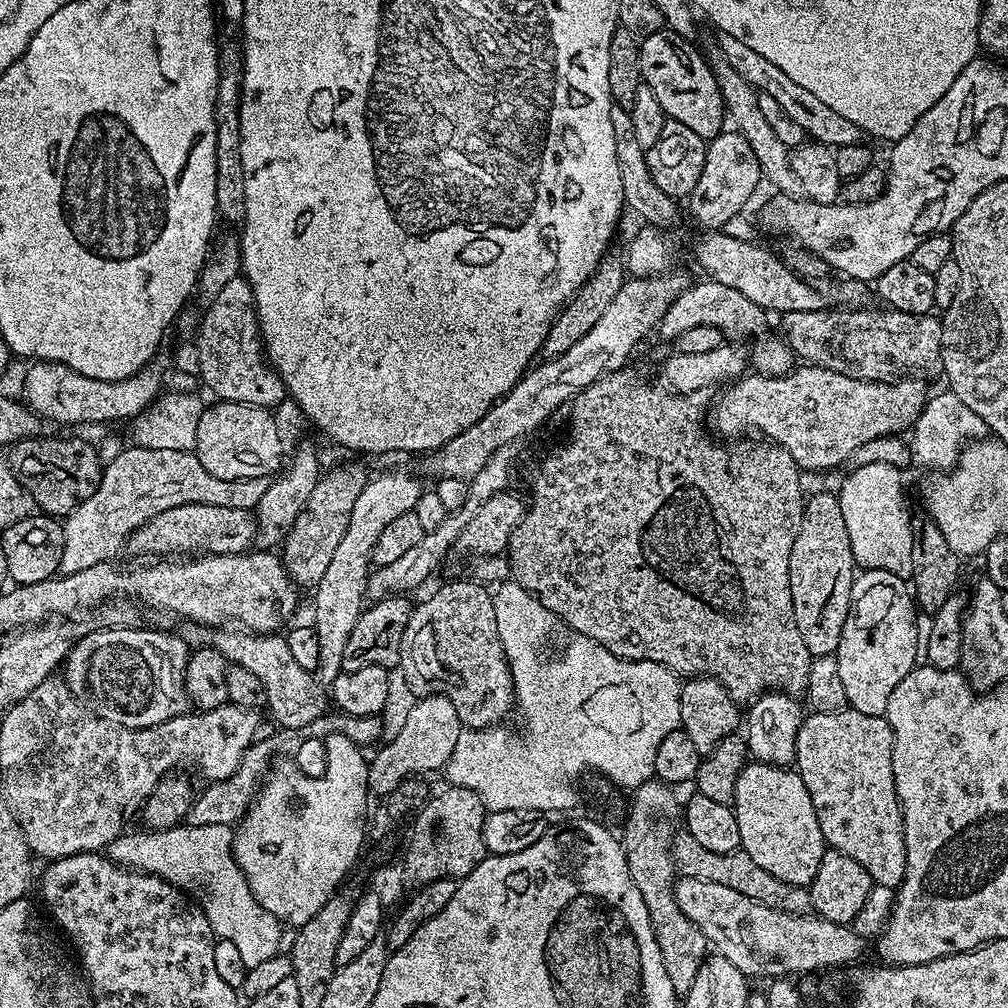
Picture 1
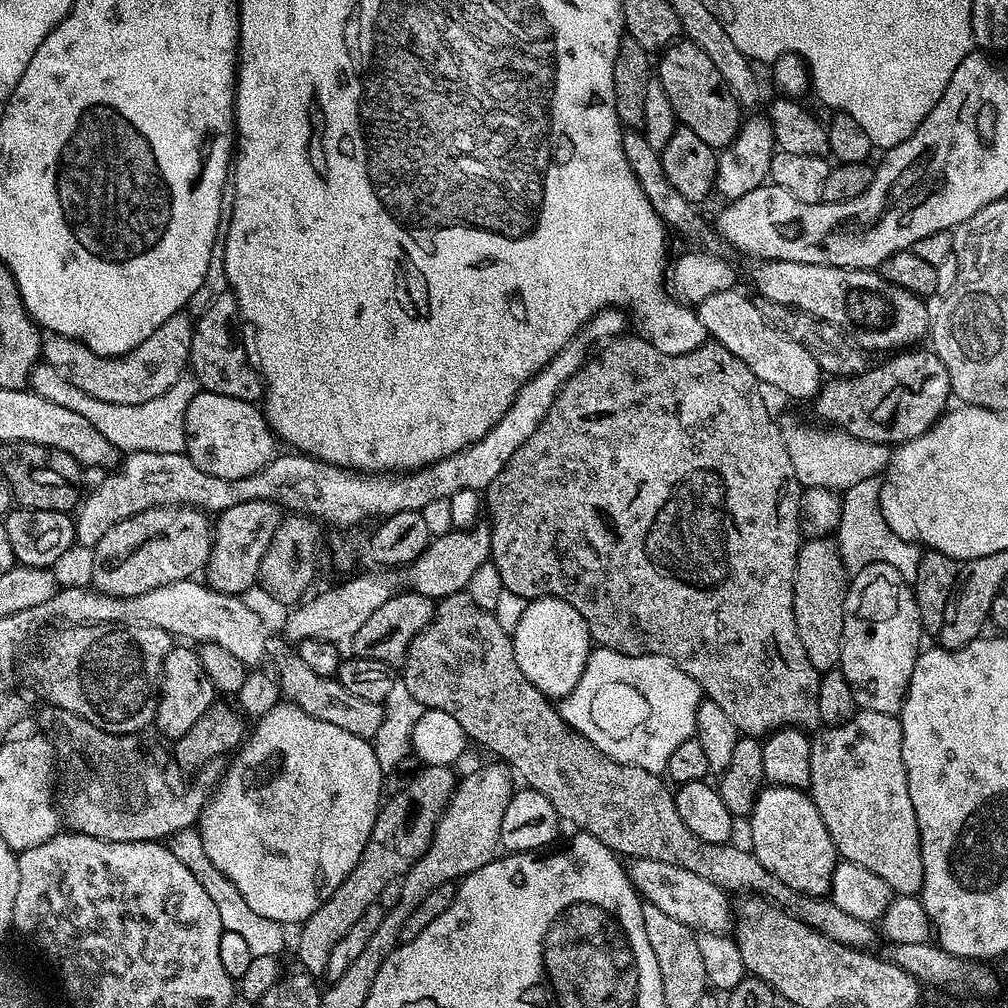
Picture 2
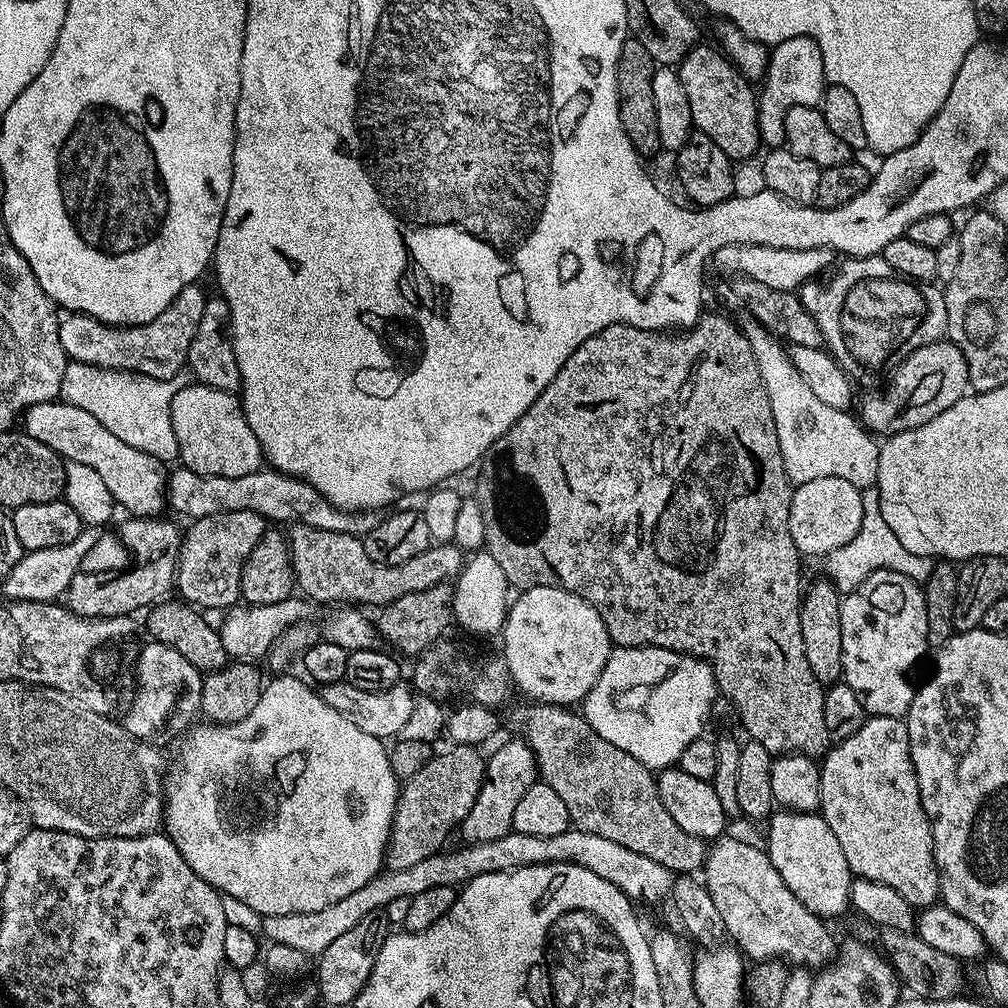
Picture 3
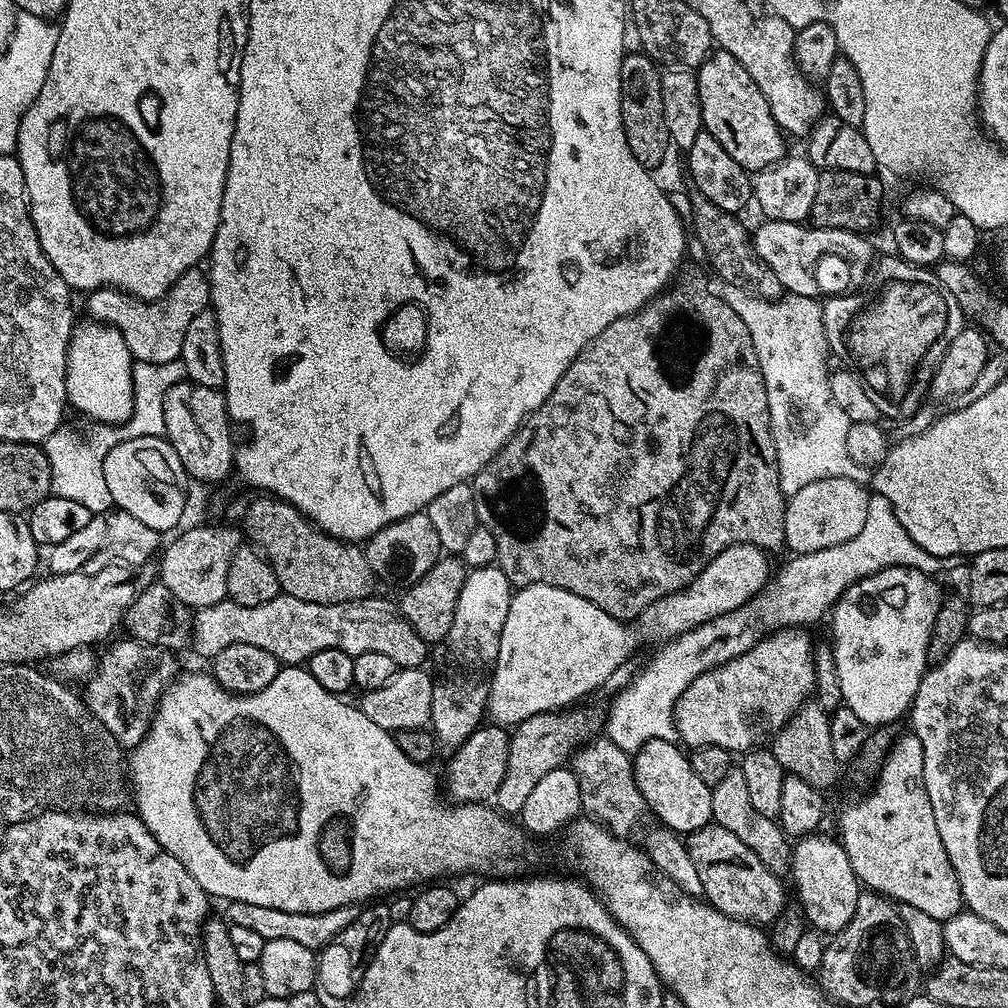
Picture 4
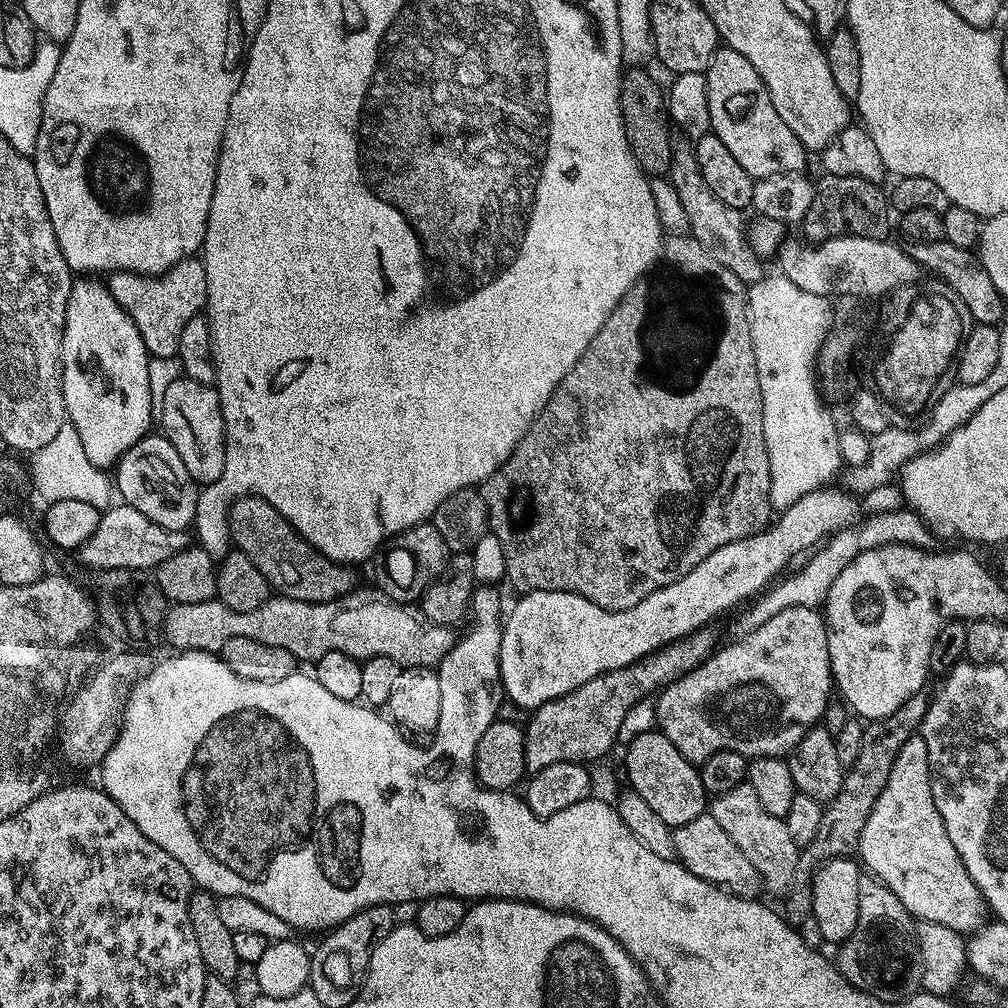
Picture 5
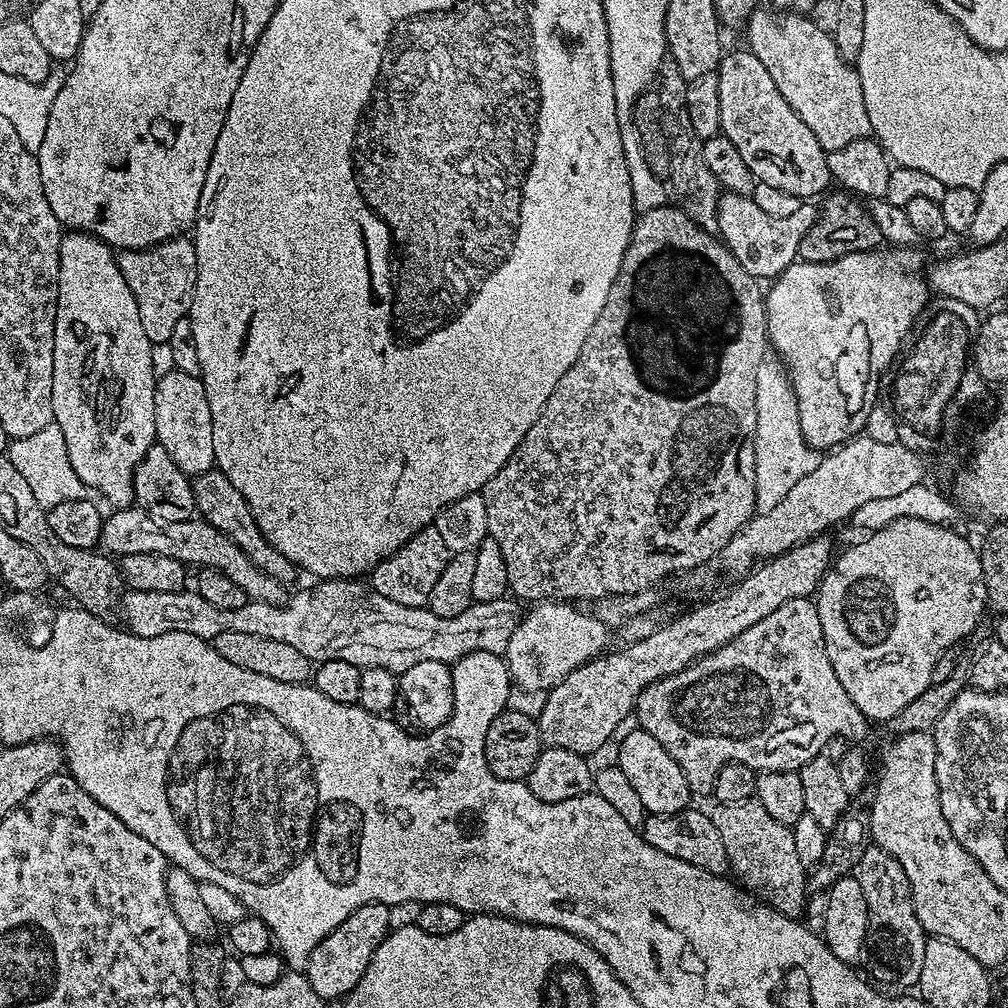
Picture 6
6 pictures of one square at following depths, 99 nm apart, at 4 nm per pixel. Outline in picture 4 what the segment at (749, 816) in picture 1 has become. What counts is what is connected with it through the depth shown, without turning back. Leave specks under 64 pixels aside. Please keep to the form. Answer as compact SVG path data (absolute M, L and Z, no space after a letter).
M813 834L795 841L790 877L796 883L796 896L800 899L798 908L805 921L821 934L835 934L854 918L854 906L858 906L862 885L854 874L854 866L850 866L843 843L820 835Z

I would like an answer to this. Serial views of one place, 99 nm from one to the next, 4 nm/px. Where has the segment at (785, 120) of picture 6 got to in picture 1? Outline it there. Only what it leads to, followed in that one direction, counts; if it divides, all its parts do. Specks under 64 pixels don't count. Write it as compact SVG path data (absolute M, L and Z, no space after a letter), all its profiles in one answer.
M668 27L643 37L638 44L638 66L642 83L650 86L654 98L658 98L658 106L662 106L665 117L682 122L682 126L690 126L694 134L698 134L705 142L718 135L726 124L724 99L709 65L700 61L695 52L693 41L682 38L671 32Z

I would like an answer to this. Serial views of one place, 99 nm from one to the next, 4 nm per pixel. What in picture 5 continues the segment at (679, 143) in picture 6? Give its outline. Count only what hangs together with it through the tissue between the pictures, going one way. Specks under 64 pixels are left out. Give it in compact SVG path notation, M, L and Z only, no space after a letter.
M680 138L673 143L670 179L674 190L678 190L682 210L686 210L687 231L692 239L700 243L717 262L726 266L726 270L730 270L730 274L734 274L744 285L761 280L766 274L765 261L756 256L748 244L746 220L740 217L743 216L741 209L726 206L726 202L714 198L706 182L702 182L695 147L687 139Z

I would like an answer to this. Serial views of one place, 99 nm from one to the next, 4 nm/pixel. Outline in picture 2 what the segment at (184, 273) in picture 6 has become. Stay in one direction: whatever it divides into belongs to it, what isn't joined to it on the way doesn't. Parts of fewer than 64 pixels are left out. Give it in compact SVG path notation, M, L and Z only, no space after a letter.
M187 311L174 314L146 338L134 350L130 350L119 358L115 356L95 356L85 344L70 336L48 334L42 340L43 363L54 366L66 382L78 386L86 394L98 398L102 402L114 402L134 406L142 402L150 402L150 398L158 398L158 394L166 394L180 376L185 375L189 367L188 355L192 341L193 317Z

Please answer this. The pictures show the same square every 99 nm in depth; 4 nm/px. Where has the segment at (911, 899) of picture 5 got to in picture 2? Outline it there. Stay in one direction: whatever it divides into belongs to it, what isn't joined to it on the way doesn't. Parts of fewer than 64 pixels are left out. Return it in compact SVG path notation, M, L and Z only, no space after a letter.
M876 712L876 732L864 732L864 736L844 736L844 780L836 776L836 808L816 809L843 859L870 870L870 874L878 874L878 878L889 884L893 893L901 896L916 896L919 893L924 881L920 831L914 802L910 802L906 766L902 762L899 715Z

